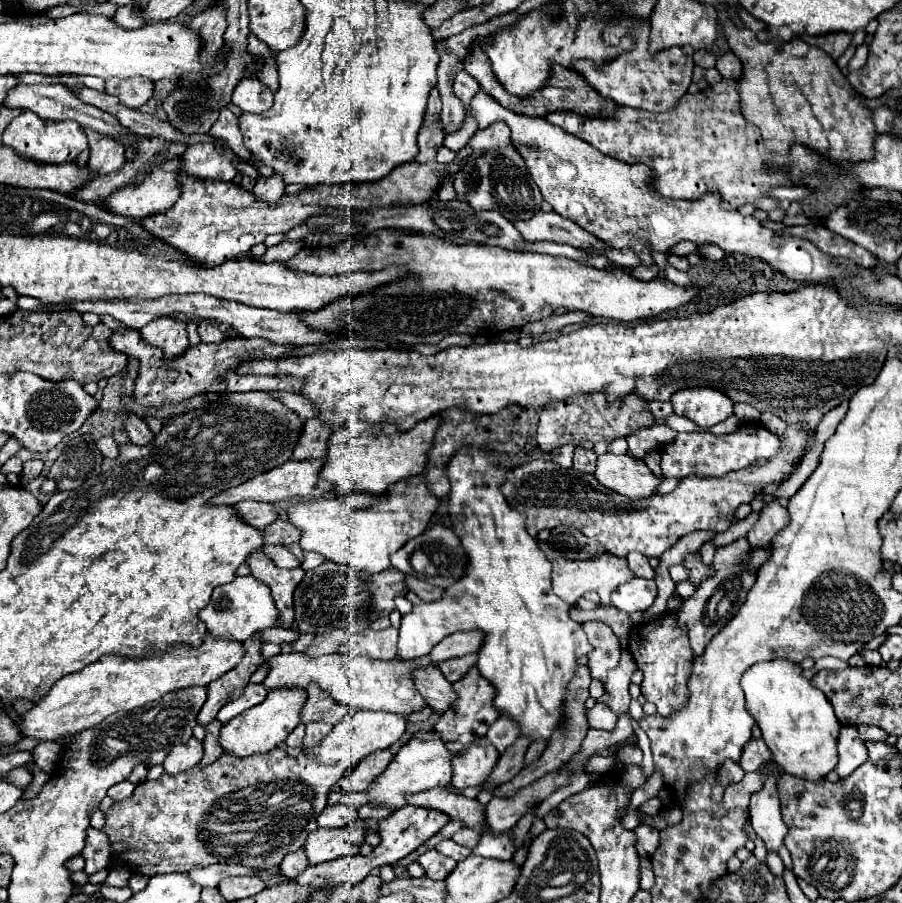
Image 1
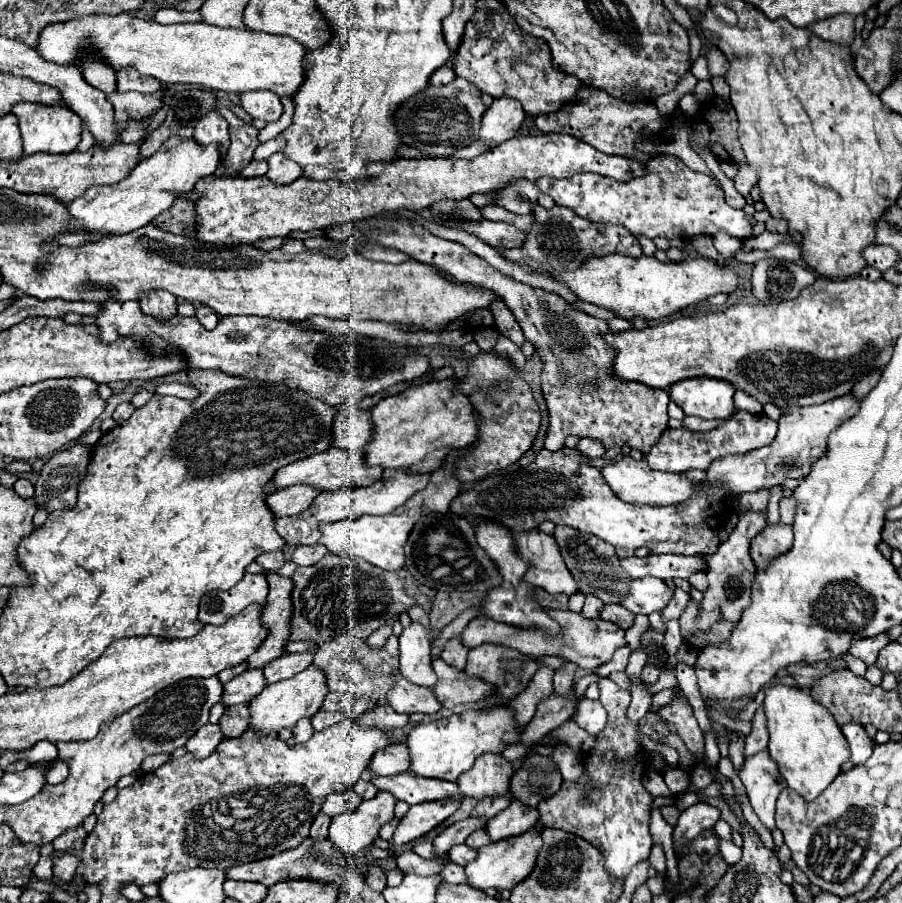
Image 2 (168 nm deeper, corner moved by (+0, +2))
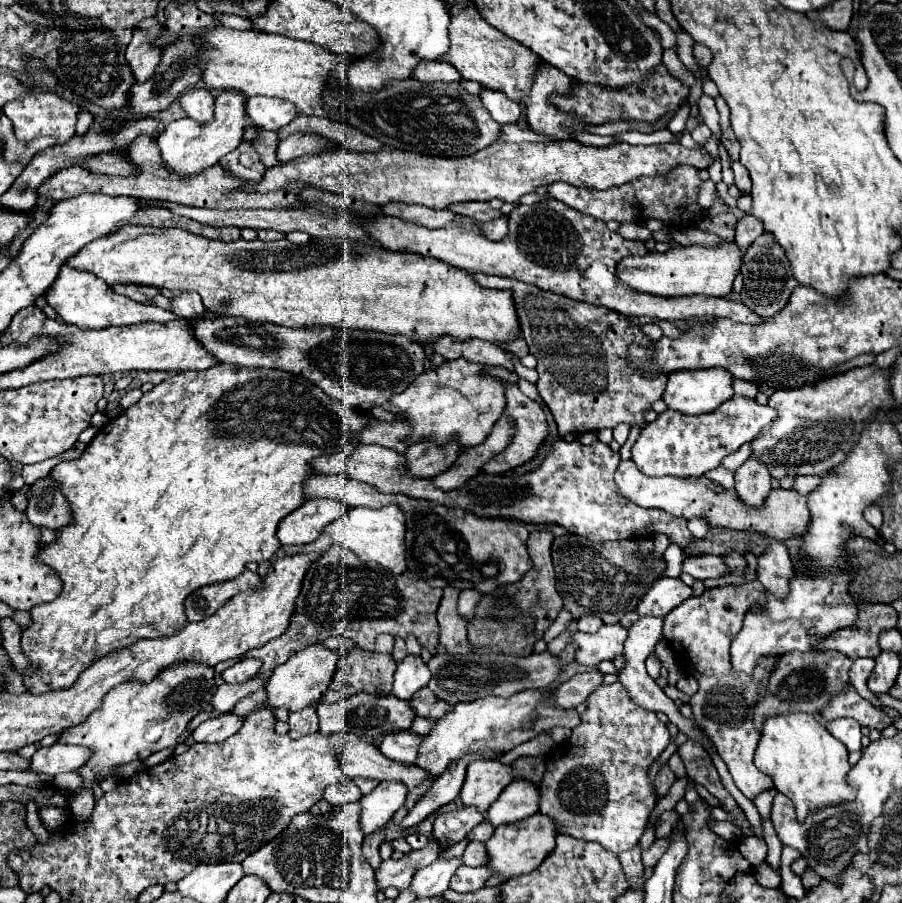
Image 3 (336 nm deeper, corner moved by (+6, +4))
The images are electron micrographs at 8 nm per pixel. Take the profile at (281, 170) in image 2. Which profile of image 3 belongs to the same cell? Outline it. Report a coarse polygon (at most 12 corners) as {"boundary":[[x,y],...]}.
{"boundary":[[292,134],[278,144],[280,164],[324,152],[318,134]]}

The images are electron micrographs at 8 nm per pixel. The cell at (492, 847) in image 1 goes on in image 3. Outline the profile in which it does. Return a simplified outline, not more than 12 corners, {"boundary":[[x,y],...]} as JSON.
{"boundary":[[512,782],[486,812],[496,828],[538,812],[538,788]]}

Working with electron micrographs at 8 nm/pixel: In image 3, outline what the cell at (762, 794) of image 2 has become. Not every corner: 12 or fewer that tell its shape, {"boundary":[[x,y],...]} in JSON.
{"boundary":[[758,580],[710,588],[664,616],[700,684],[690,700],[748,800],[774,788],[754,766],[754,700],[776,660],[730,672],[728,648]]}

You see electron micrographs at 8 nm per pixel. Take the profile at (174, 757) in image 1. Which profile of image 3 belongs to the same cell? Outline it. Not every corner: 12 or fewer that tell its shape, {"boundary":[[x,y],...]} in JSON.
{"boundary":[[220,714],[202,722],[190,738],[194,742],[224,742],[238,732],[242,718]]}

